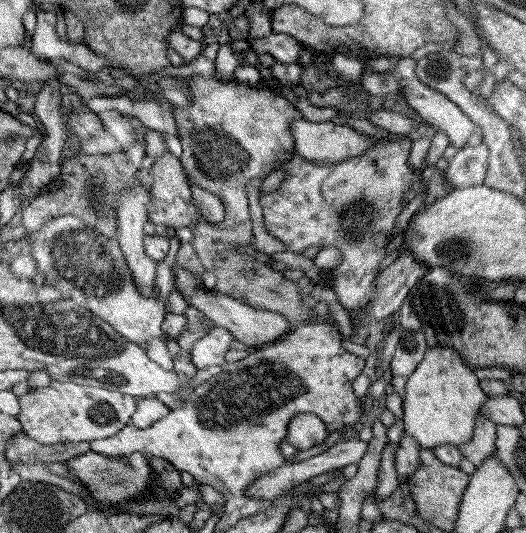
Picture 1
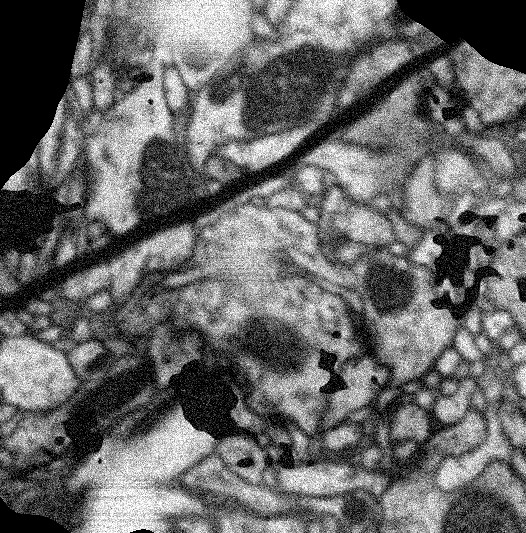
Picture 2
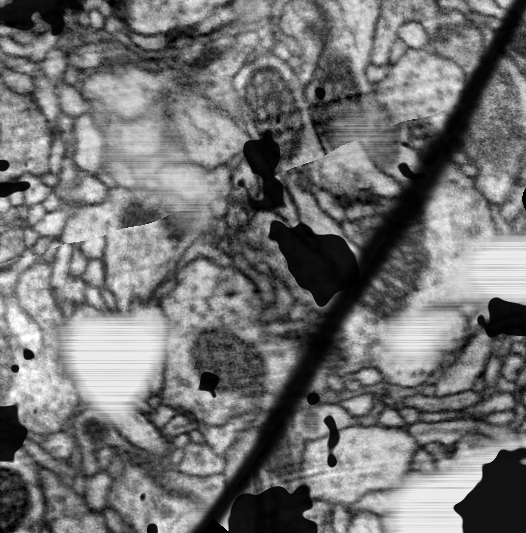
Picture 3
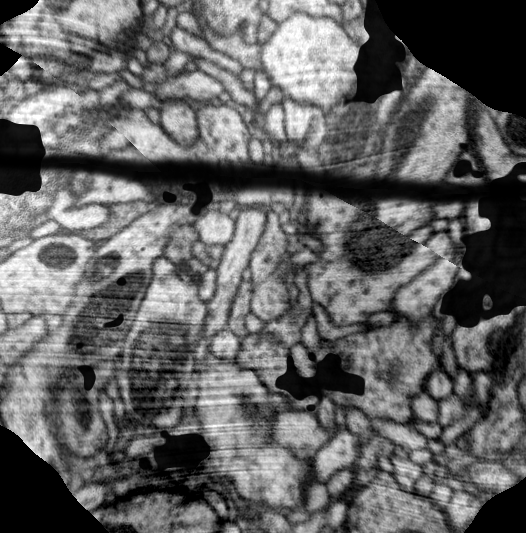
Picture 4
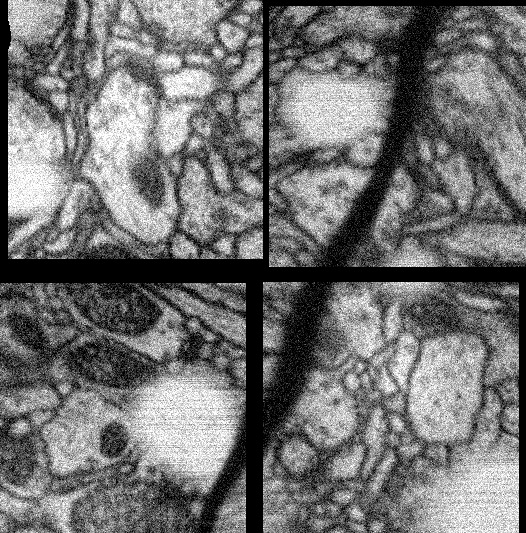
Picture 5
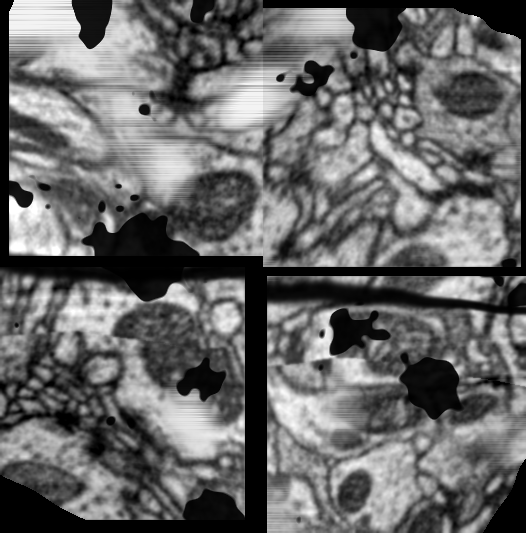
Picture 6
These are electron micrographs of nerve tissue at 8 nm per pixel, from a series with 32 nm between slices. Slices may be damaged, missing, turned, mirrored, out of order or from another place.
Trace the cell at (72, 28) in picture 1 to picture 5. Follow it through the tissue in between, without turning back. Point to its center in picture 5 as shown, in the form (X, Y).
(127, 14)

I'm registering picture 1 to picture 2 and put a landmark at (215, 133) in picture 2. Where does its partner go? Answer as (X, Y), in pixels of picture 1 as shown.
(154, 371)

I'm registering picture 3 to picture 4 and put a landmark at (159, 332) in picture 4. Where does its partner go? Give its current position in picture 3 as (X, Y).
(293, 143)

